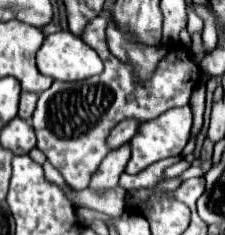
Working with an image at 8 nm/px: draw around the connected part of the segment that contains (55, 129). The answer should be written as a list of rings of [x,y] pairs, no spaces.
[[[96,16],[80,34],[80,38],[100,54],[104,70],[98,76],[92,76],[78,84],[64,84],[56,80],[48,90],[40,94],[32,116],[32,126],[38,140],[36,146],[60,170],[64,180],[74,190],[88,188],[90,176],[110,152],[106,146],[106,136],[118,122],[128,118],[146,122],[158,118],[162,112],[174,106],[186,106],[200,78],[200,68],[190,60],[188,50],[182,44],[174,44],[170,46],[166,58],[158,64],[154,76],[144,86],[136,84],[132,68],[110,54],[106,44],[106,26],[108,16]]]

